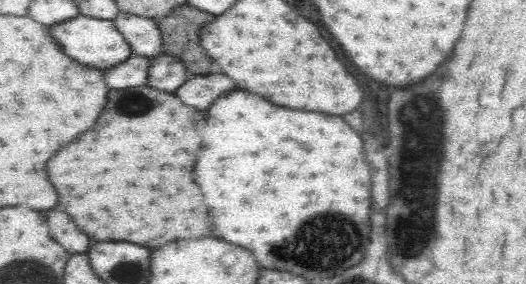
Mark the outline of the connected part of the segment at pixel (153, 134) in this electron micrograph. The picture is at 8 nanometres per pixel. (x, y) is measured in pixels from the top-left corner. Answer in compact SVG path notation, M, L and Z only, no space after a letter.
M146 84L128 89L109 89L106 107L100 113L96 125L78 135L76 141L58 149L46 165L48 179L60 195L56 209L66 211L76 227L84 231L92 243L120 239L140 243L140 247L156 249L160 247L158 243L164 245L176 239L208 237L208 209L204 205L202 191L192 183L192 167L202 145L204 125L204 117L192 107L186 107L172 93Z

